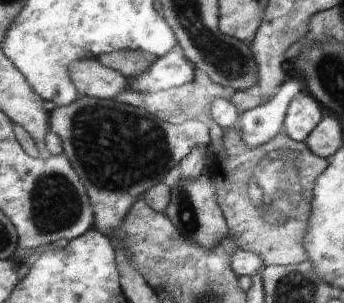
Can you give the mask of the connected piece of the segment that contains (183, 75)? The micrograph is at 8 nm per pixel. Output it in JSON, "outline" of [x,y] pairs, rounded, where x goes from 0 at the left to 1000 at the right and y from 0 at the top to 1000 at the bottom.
{"outline":[[[512,149],[491,178],[448,195],[422,248],[387,254],[375,290],[404,307],[453,307],[561,267],[570,224],[535,191],[526,155]]]}

